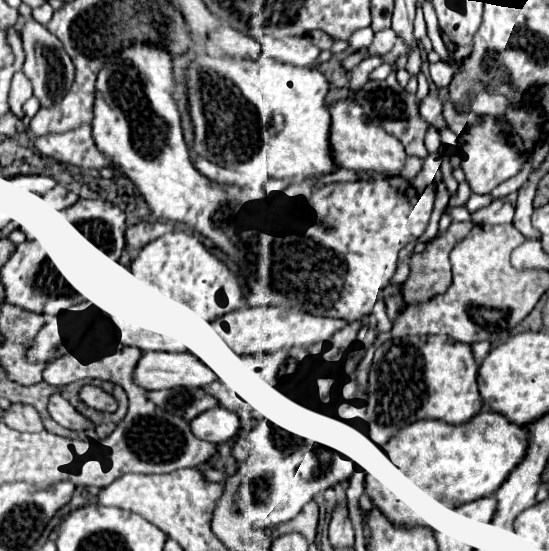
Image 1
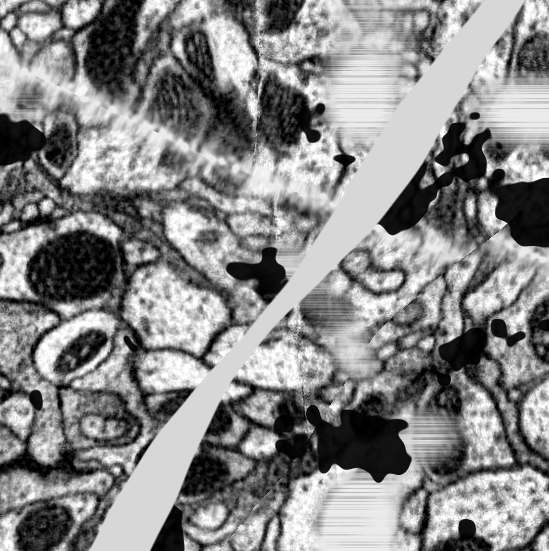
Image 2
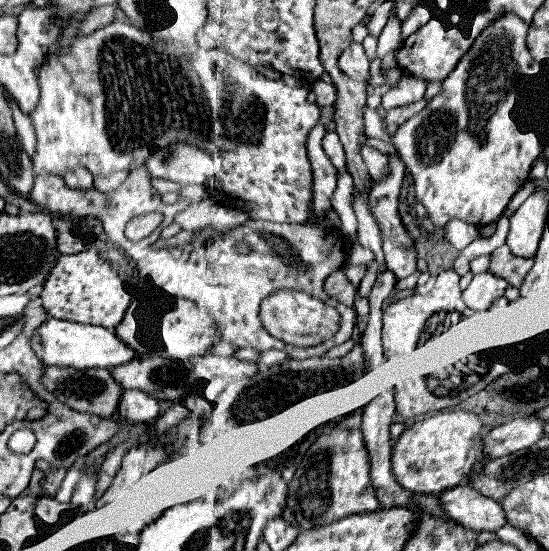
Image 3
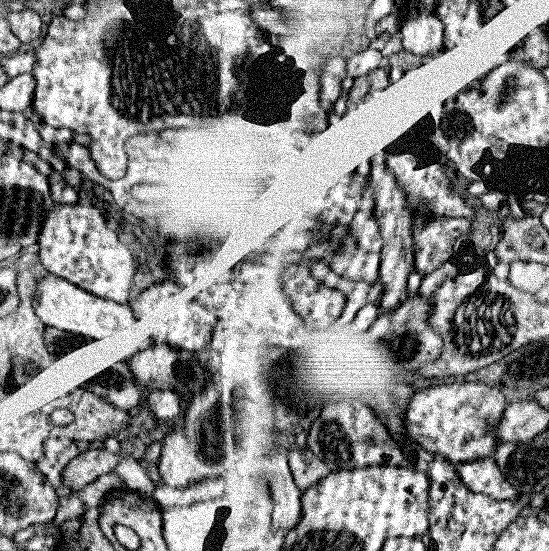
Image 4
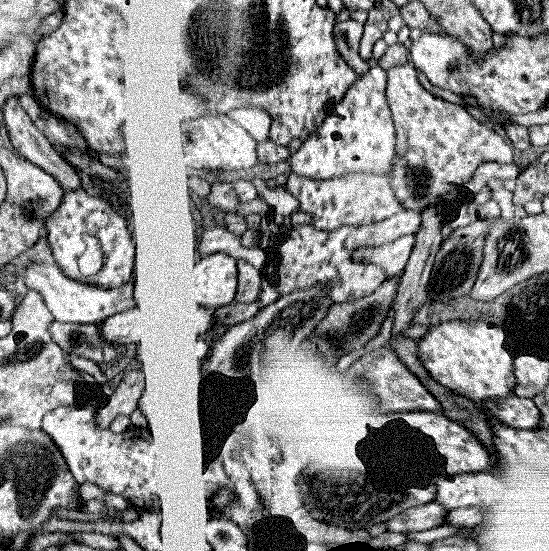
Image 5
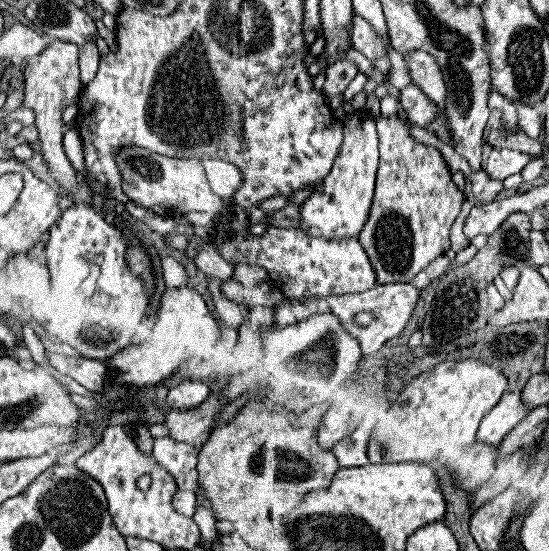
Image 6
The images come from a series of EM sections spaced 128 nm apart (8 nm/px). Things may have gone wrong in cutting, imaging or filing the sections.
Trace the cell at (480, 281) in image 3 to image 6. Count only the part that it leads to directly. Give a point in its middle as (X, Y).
(541, 251)

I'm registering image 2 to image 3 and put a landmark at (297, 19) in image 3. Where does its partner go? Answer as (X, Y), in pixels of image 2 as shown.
(330, 6)

